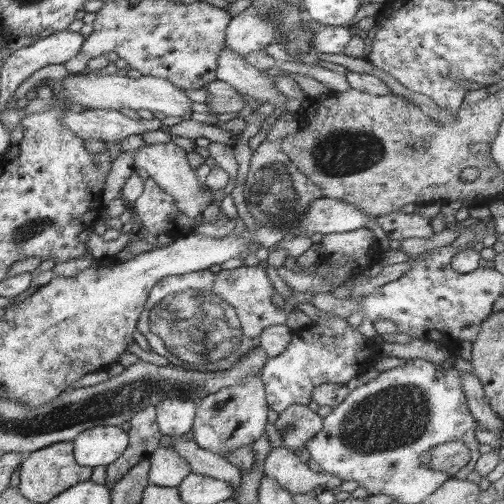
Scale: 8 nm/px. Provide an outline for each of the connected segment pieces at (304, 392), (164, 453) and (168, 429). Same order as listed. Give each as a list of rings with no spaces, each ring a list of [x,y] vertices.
[[[317,310],[319,318],[317,322],[311,322],[307,328],[293,332],[291,334],[291,342],[285,348],[283,354],[273,356],[273,360],[265,360],[263,368],[261,368],[261,384],[265,388],[265,402],[269,406],[269,410],[273,412],[283,412],[289,406],[307,406],[311,402],[311,392],[315,386],[319,384],[349,384],[353,378],[359,378],[361,374],[365,374],[369,368],[375,368],[377,360],[381,358],[379,352],[379,338],[365,338],[363,334],[359,334],[359,328],[349,326],[345,316],[333,314],[333,312],[325,312],[325,310]]]
[[[155,448],[149,458],[149,472],[147,482],[149,486],[161,486],[161,488],[177,488],[181,480],[191,474],[189,464],[183,456],[179,456],[171,448]]]
[[[177,396],[173,400],[163,400],[155,406],[157,412],[157,426],[163,436],[185,436],[187,430],[193,428],[197,402],[179,400]]]

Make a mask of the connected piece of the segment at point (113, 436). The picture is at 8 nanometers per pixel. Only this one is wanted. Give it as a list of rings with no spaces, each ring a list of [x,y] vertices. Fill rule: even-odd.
[[[91,426],[79,432],[73,440],[73,456],[75,464],[81,468],[97,468],[109,466],[119,458],[129,444],[129,434],[121,430],[121,426]]]

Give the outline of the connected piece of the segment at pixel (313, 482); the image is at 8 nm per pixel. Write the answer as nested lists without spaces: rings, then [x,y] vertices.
[[[273,448],[263,464],[263,476],[273,478],[281,488],[291,494],[309,494],[313,488],[333,490],[341,480],[327,472],[313,472],[289,448]]]

